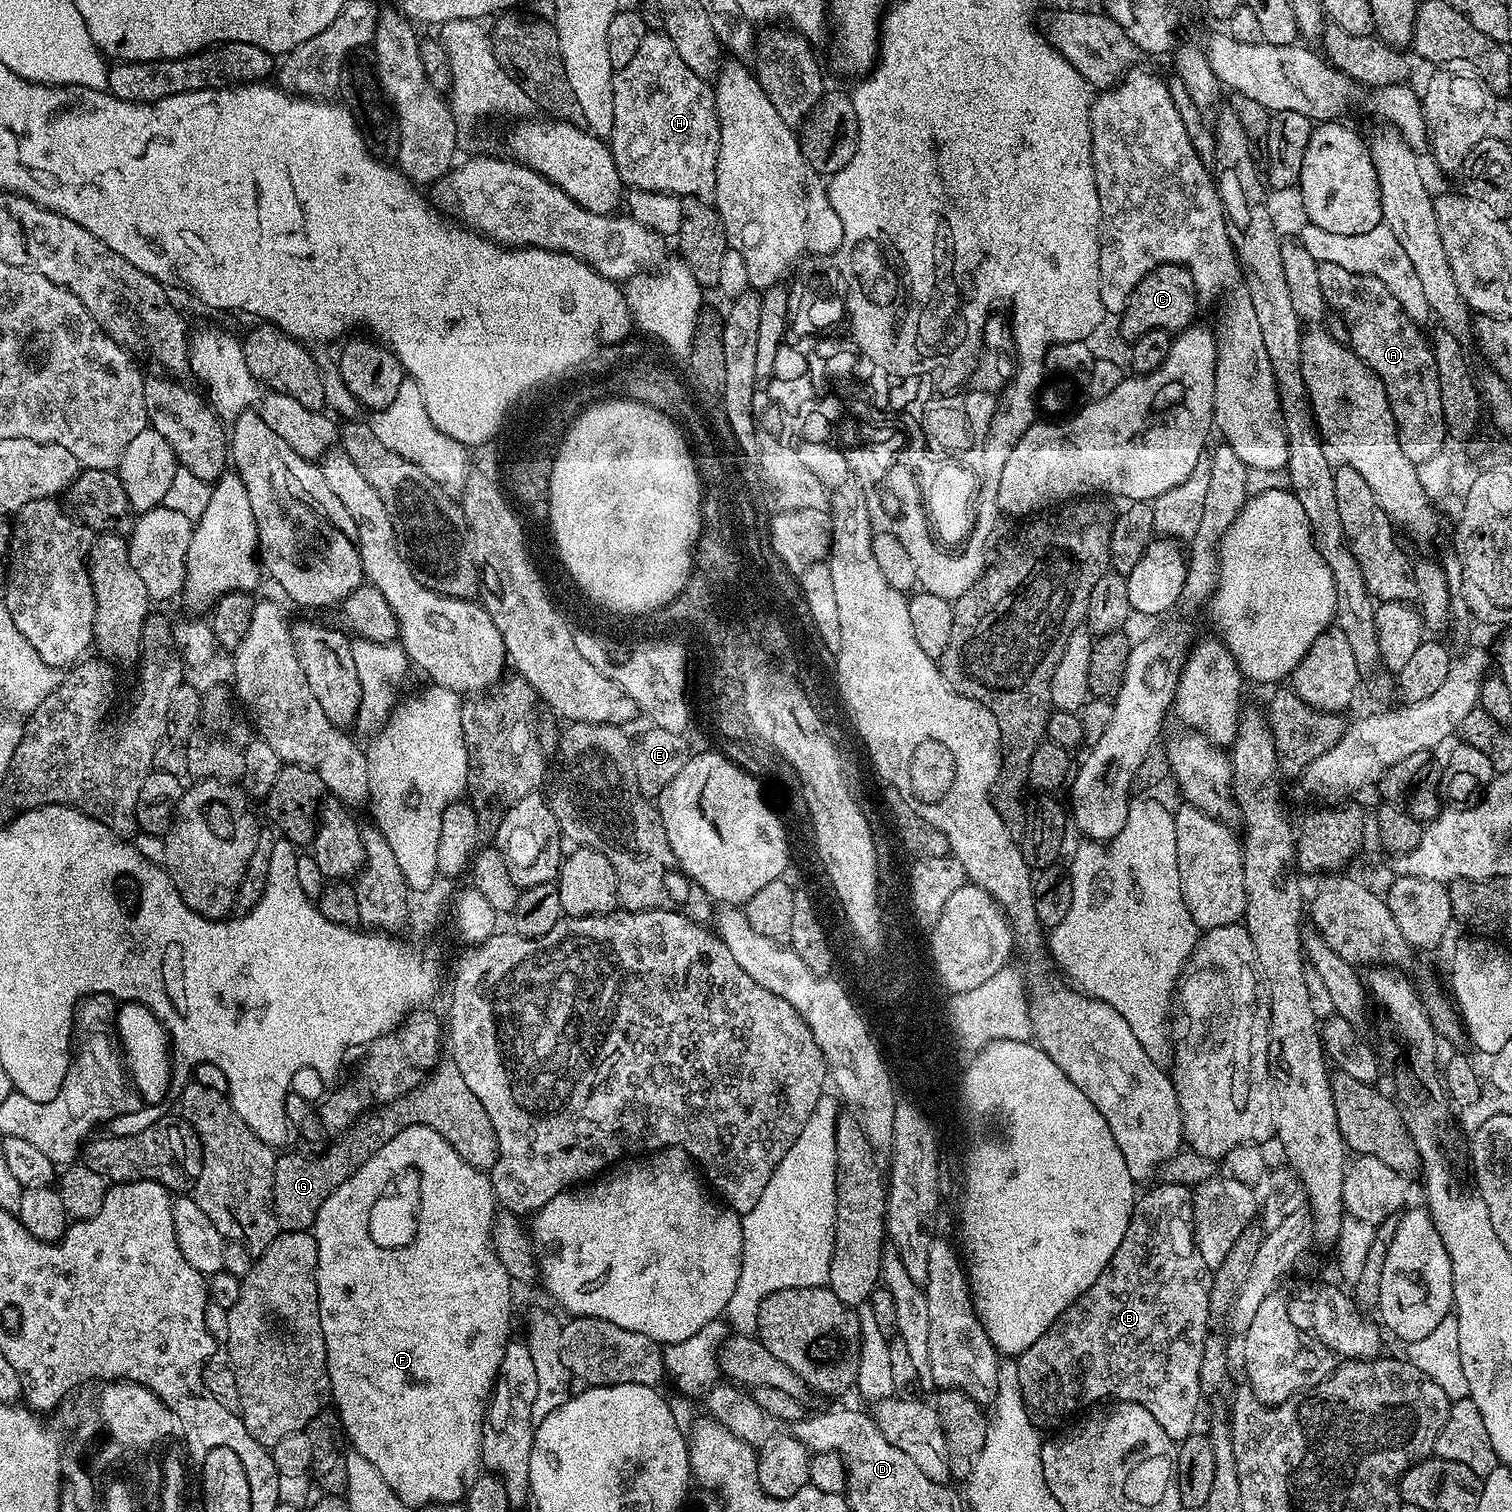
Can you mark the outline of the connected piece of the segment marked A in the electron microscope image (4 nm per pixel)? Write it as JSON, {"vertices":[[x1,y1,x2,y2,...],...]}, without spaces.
{"vertices":[[1322,262,1318,266,1318,279,1329,309,1341,316,1342,322,1349,330,1349,345,1352,351,1363,364,1374,370,1374,374,1378,374,1386,390,1398,430,1398,442,1402,442,1406,458,1410,458,1410,462,1421,464,1441,455,1443,448,1440,447,1444,444,1444,436,1446,440,1446,429,1442,410,1442,390,1438,386,1438,366,1434,362,1429,337,1420,333,1421,329,1404,312,1398,298,1394,298,1394,294,1390,294,1390,290,1386,290,1386,286,1378,282,1378,278,1354,274,1334,262]]}

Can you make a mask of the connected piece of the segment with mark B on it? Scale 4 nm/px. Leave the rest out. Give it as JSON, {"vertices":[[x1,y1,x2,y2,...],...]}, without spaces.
{"vertices":[[1160,1182,1157,1188,1152,1188,1149,1192,1141,1191,1136,1197,1135,1206,1132,1207,1130,1222,1126,1226,1126,1234,1122,1238,1122,1246,1118,1246,1118,1250,1114,1250,1114,1258,1110,1258,1110,1262,1104,1267,1102,1274,1094,1282,1094,1286,1090,1286,1090,1290,1083,1292,1053,1322,1050,1330,1046,1330,1046,1334,1042,1334,1042,1338,1038,1338,1038,1342,1034,1342,1034,1346,1027,1348,1016,1360,1016,1373,1024,1405,1028,1411,1028,1417,1035,1422,1037,1428,1047,1430,1051,1424,1066,1419,1071,1412,1079,1413,1097,1402,1125,1400,1150,1410,1150,1414,1154,1414,1154,1418,1158,1418,1162,1430,1166,1430,1166,1434,1170,1434,1172,1440,1179,1442,1186,1439,1187,1436,1193,1435,1195,1428,1192,1427,1196,1424,1196,1411,1199,1410,1200,1399,1202,1399,1200,1367,1204,1357,1204,1342,1210,1335,1208,1307,1210,1306,1213,1269,1208,1268,1206,1262,1202,1262,1202,1254,1196,1245,1196,1237,1192,1235,1192,1193,1191,1187,1169,1182]]}

